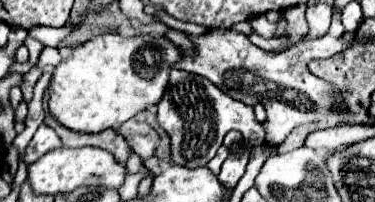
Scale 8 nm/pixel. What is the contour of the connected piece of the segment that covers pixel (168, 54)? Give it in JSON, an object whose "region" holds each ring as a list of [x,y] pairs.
{"region":[[[106,30],[104,34],[76,46],[74,54],[54,68],[54,76],[48,88],[50,112],[54,118],[58,118],[60,124],[76,132],[100,132],[106,128],[120,128],[120,124],[130,120],[134,114],[162,100],[168,86],[170,70],[180,56],[182,56],[180,48],[166,36],[154,36],[154,34],[122,36],[120,32]]]}

